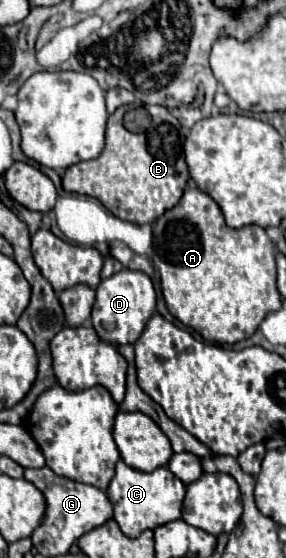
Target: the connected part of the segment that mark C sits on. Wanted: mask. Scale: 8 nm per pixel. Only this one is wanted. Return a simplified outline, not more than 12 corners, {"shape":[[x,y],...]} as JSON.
{"shape":[[118,461],[106,493],[122,533],[180,519],[184,483],[168,467]]}

